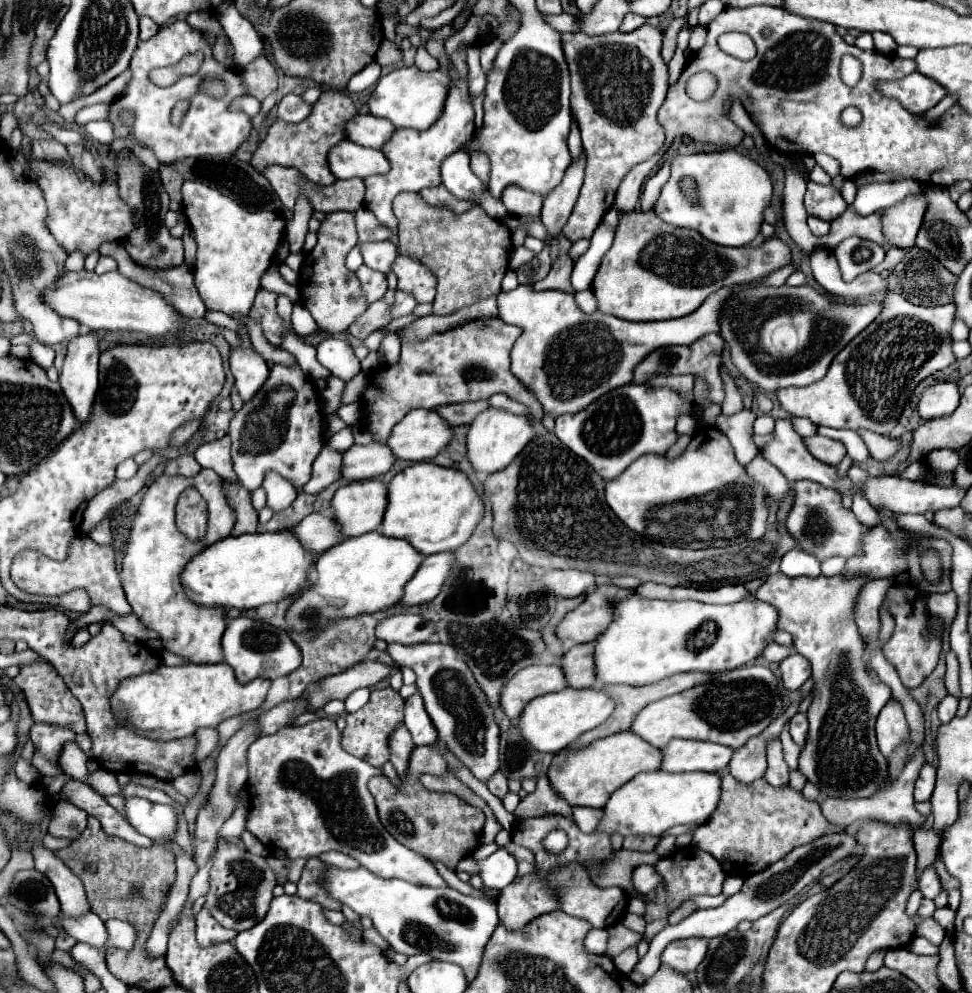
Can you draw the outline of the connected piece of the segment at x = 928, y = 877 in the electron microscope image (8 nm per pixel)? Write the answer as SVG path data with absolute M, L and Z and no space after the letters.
M927 867L919 873L919 891L923 893L925 899L935 899L941 891L941 881L935 873L933 867Z

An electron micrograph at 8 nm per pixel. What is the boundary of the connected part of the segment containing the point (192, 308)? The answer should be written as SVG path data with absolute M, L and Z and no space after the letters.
M103 243L103 247L99 247L99 253L105 255L105 257L113 257L119 265L119 273L125 275L127 279L147 287L147 289L153 289L157 293L163 295L163 299L173 305L179 313L187 315L187 317L205 317L205 305L203 301L199 299L199 293L195 291L195 283L193 283L193 273L187 265L179 265L179 267L167 267L167 269L149 269L149 267L143 267L139 263L135 263L129 253L125 251L123 243Z

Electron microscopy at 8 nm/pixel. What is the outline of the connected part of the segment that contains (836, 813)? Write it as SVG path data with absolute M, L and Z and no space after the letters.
M919 747L915 751L915 755L911 757L911 761L905 765L903 773L895 779L895 783L891 787L887 787L885 791L879 791L875 793L873 797L867 797L867 799L841 799L841 797L823 797L819 799L819 807L825 815L825 819L835 825L835 827L847 827L851 825L853 821L863 821L863 819L879 819L879 821L887 821L887 823L899 823L899 821L905 821L909 823L913 829L917 829L919 825L923 825L925 817L919 815L913 807L913 785L915 785L915 779L919 777L919 771L921 767L925 765L925 751L923 747Z

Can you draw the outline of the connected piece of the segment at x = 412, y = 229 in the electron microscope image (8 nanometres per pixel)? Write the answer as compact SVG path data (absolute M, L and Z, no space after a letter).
M419 193L397 195L393 211L399 221L399 255L423 263L437 277L435 315L451 315L501 291L501 279L513 247L511 231L499 219L491 219L479 205L459 215L449 209L429 207Z

